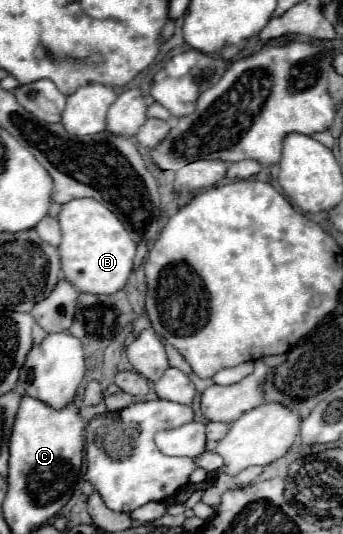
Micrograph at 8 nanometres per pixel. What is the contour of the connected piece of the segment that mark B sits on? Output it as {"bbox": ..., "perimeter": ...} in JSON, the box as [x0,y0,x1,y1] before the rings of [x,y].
{"bbox":[58,198,136,294],"perimeter":[[[78,198],[62,206],[58,222],[62,230],[62,242],[58,250],[64,278],[78,292],[114,294],[122,290],[132,272],[136,244],[132,242],[120,220],[108,208],[104,208],[104,204],[92,198]]]}

